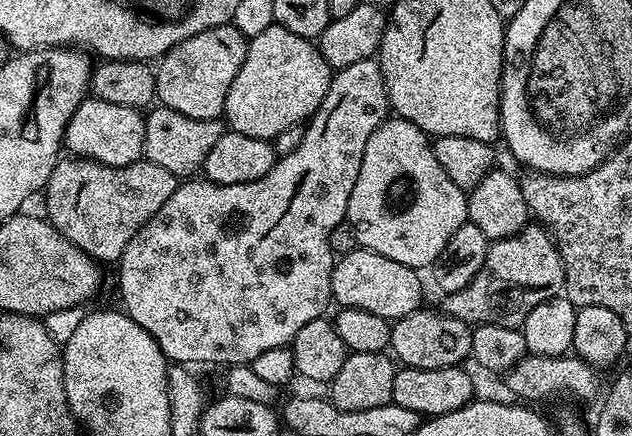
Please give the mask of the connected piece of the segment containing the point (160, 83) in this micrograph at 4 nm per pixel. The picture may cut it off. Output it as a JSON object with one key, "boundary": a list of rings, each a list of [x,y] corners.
{"boundary":[[[233,23],[217,25],[192,35],[192,39],[184,39],[184,43],[169,49],[157,62],[154,74],[157,100],[167,109],[188,115],[188,119],[219,120],[226,111],[228,87],[232,87],[232,79],[236,79],[236,71],[244,63],[247,44],[248,38]]]}

